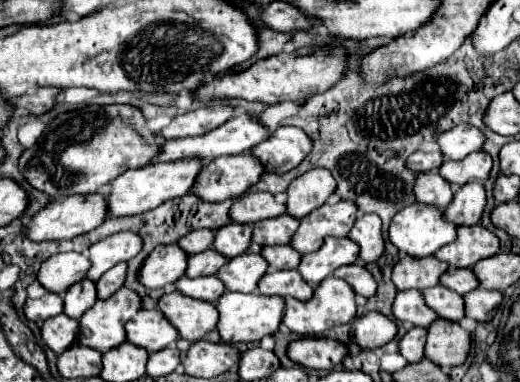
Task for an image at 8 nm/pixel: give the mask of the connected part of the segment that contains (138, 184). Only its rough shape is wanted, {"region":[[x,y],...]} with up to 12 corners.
{"region":[[198,159],[130,169],[110,183],[108,215],[126,217],[186,195]]}

